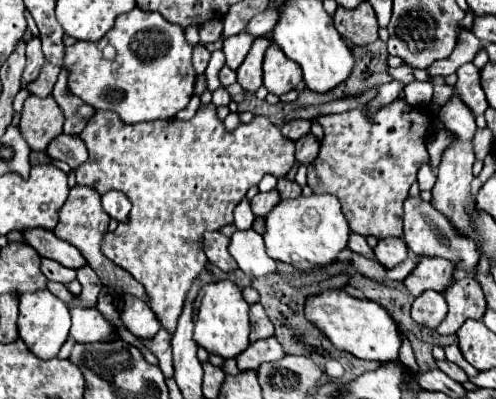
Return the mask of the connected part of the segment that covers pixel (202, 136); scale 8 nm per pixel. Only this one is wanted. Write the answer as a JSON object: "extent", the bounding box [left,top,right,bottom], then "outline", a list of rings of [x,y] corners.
{"extent":[75,103,295,335],"outline":[[[213,103],[199,107],[191,121],[169,119],[135,125],[125,125],[117,113],[97,111],[95,117],[91,117],[91,125],[87,125],[79,137],[89,149],[89,159],[75,169],[77,185],[93,187],[99,195],[115,189],[125,193],[133,203],[131,221],[119,225],[115,233],[107,233],[103,237],[101,251],[145,287],[149,309],[155,313],[161,329],[173,335],[185,295],[195,277],[207,265],[201,243],[203,233],[231,225],[233,209],[253,185],[259,185],[267,173],[275,175],[277,179],[287,175],[295,165],[295,143],[287,141],[267,117],[259,115],[249,125],[241,123],[233,133],[227,133],[223,123],[217,119]]]}

